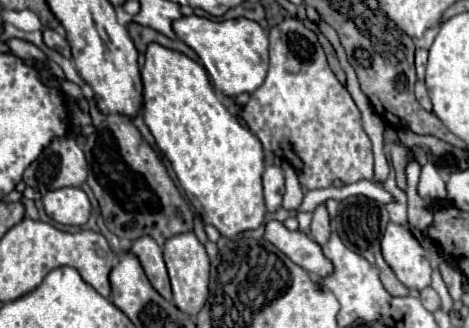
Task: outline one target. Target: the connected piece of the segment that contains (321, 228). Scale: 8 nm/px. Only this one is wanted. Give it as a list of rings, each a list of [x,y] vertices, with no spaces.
[[[317,206],[313,212],[313,220],[311,220],[311,236],[317,244],[325,244],[331,236],[331,220],[329,214],[325,210],[325,206]]]

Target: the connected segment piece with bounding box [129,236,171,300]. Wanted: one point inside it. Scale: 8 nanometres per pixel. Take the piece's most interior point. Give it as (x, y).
(148, 252)

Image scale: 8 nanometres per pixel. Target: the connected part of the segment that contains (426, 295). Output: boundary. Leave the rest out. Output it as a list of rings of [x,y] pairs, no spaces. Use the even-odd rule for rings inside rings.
[[[427,286],[427,288],[421,290],[421,302],[423,302],[423,306],[425,306],[429,312],[435,312],[435,310],[441,306],[441,300],[439,300],[437,292],[435,292],[431,286]]]

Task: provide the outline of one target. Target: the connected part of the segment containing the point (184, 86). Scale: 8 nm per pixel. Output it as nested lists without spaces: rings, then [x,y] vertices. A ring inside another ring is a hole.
[[[151,42],[145,52],[141,78],[143,78],[143,98],[145,98],[143,120],[149,126],[151,134],[155,136],[155,142],[161,148],[163,156],[169,160],[171,168],[175,170],[187,200],[201,214],[203,222],[215,226],[227,238],[241,234],[245,230],[259,228],[267,212],[263,202],[263,186],[261,186],[261,176],[265,170],[265,154],[259,138],[251,134],[245,126],[241,126],[239,120],[221,104],[209,82],[207,70],[189,56]]]

